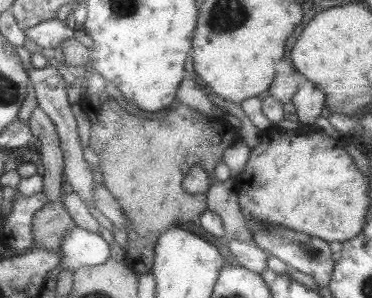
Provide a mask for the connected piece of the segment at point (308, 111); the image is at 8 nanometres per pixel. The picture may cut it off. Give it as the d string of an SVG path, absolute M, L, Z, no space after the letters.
M300 81L299 91L293 96L292 103L296 109L295 118L301 124L314 124L326 101L325 94L311 81Z

